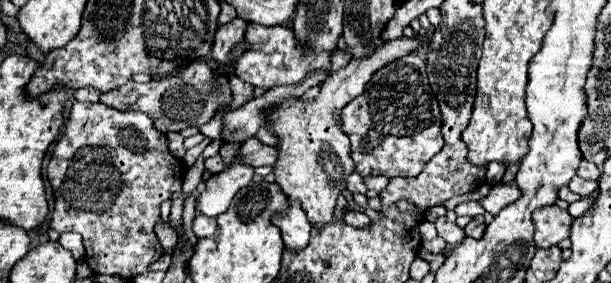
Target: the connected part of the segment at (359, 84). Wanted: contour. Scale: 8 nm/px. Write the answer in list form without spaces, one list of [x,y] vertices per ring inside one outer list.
[[[421,36],[413,38],[397,38],[389,40],[381,48],[377,48],[373,54],[363,58],[353,58],[345,68],[331,74],[323,84],[321,92],[315,100],[283,100],[277,106],[267,112],[267,126],[277,136],[277,162],[273,164],[275,182],[293,200],[301,200],[303,210],[313,224],[327,224],[333,220],[333,210],[337,196],[345,190],[347,176],[355,170],[351,164],[351,152],[347,144],[347,134],[341,130],[339,124],[339,112],[345,104],[349,104],[353,98],[363,94],[365,84],[371,80],[371,76],[381,70],[383,66],[415,52],[421,46]]]

